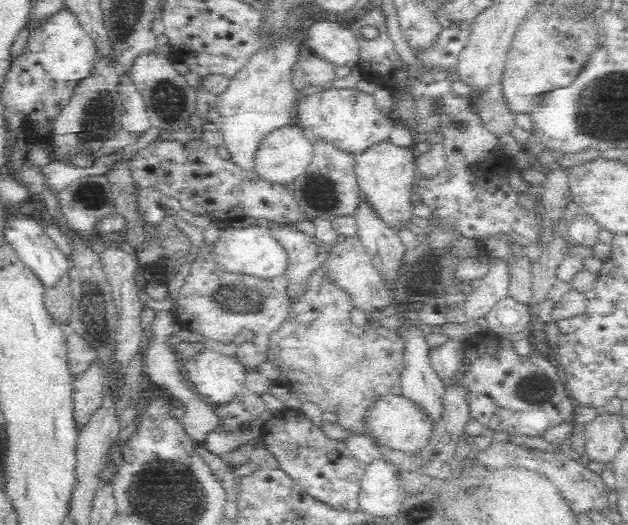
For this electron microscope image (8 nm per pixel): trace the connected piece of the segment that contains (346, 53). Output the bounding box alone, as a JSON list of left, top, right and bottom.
[305,20,360,68]

